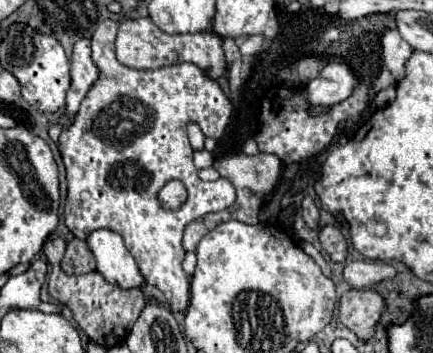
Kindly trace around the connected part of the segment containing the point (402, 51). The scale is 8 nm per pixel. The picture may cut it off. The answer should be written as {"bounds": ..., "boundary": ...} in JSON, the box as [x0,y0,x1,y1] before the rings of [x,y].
{"bounds":[381,29,413,81],"boundary":[[[387,29],[381,35],[381,49],[383,49],[385,67],[393,73],[397,81],[401,81],[405,75],[405,61],[411,57],[413,49],[409,47],[409,43],[401,39],[397,29]]]}

